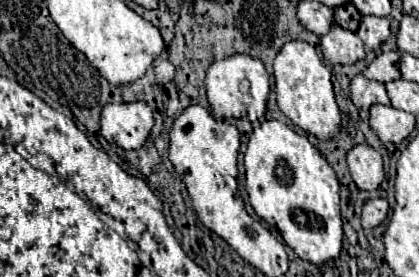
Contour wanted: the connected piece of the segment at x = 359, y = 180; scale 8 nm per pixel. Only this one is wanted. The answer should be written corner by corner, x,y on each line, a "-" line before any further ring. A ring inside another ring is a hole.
359,144
349,150
347,162
359,190
371,192
379,188
379,184
385,178
385,172
383,172
383,158
377,150
373,150
369,144

